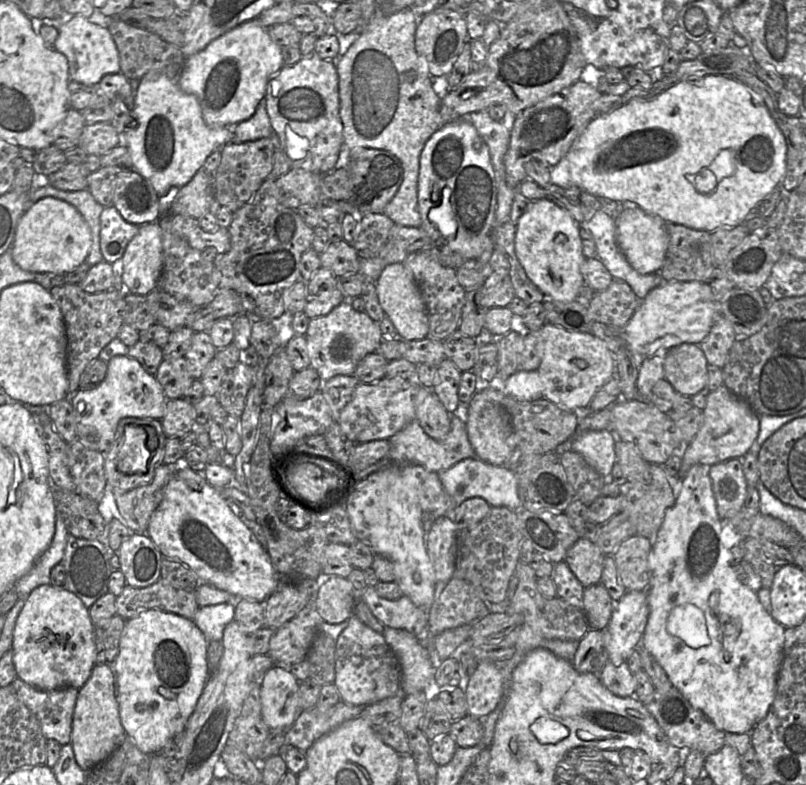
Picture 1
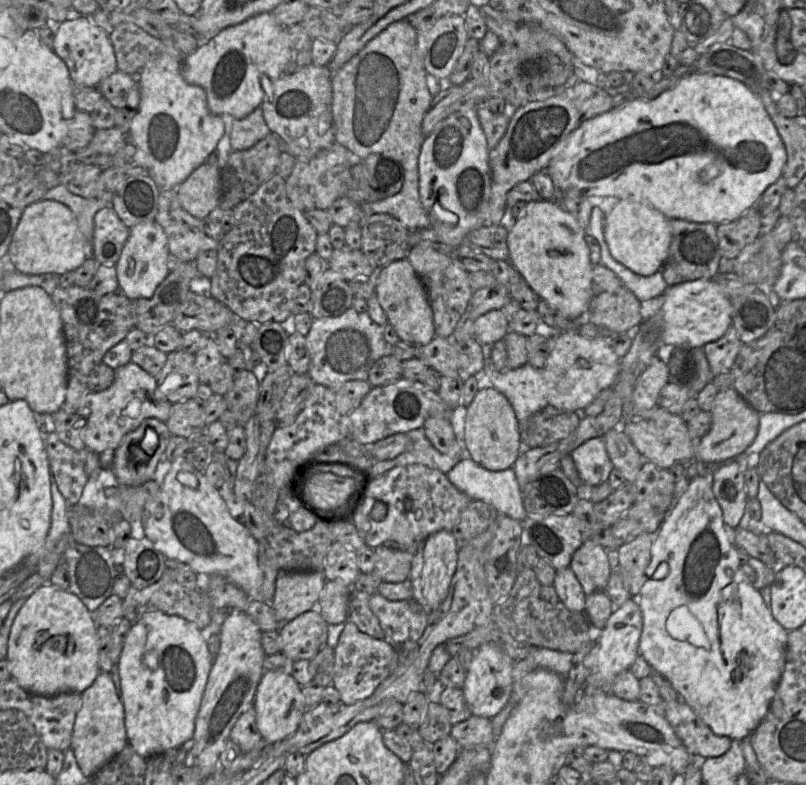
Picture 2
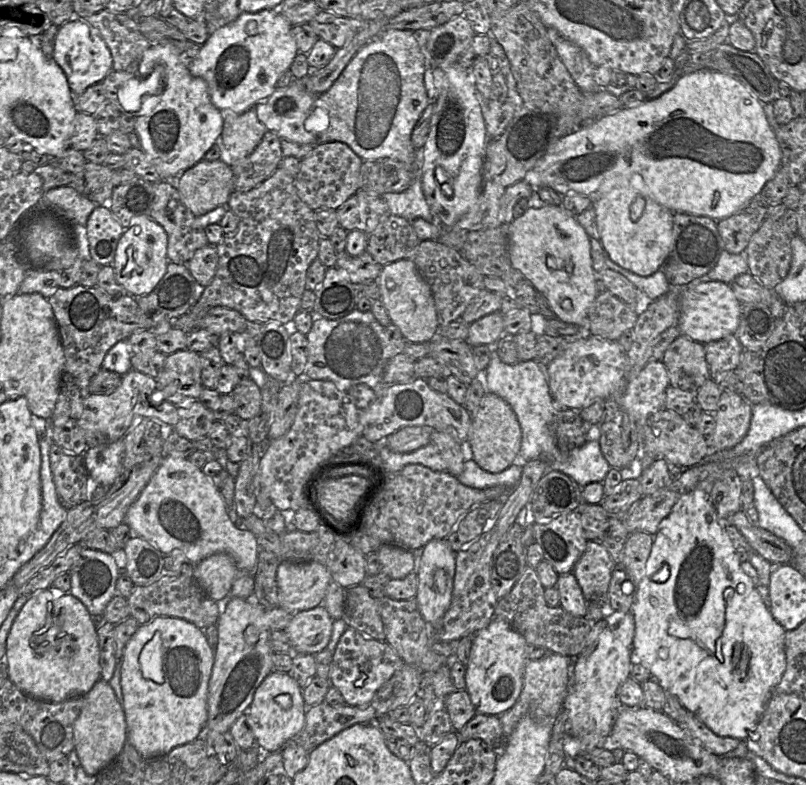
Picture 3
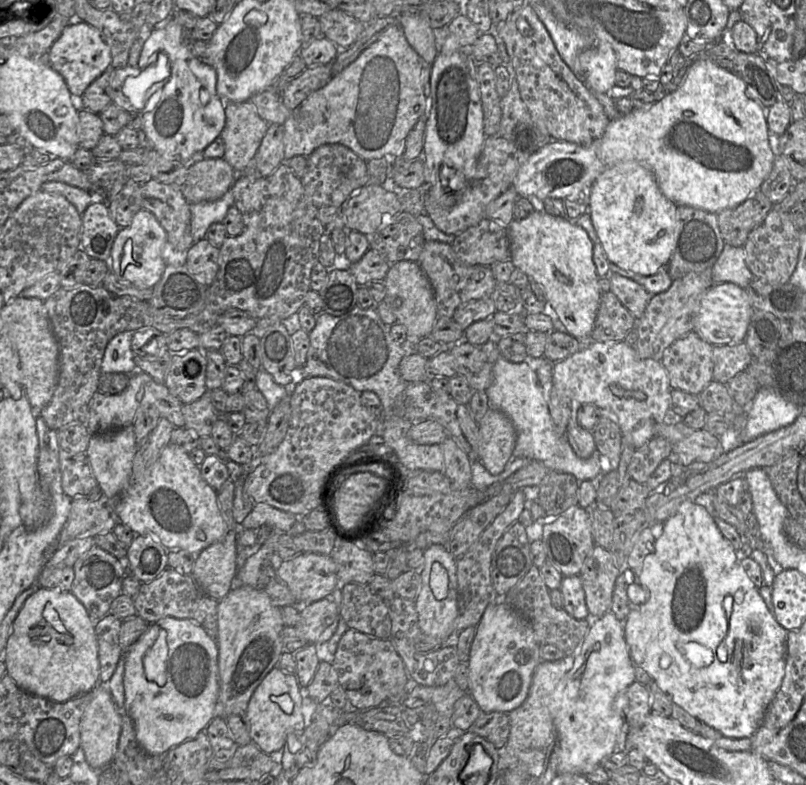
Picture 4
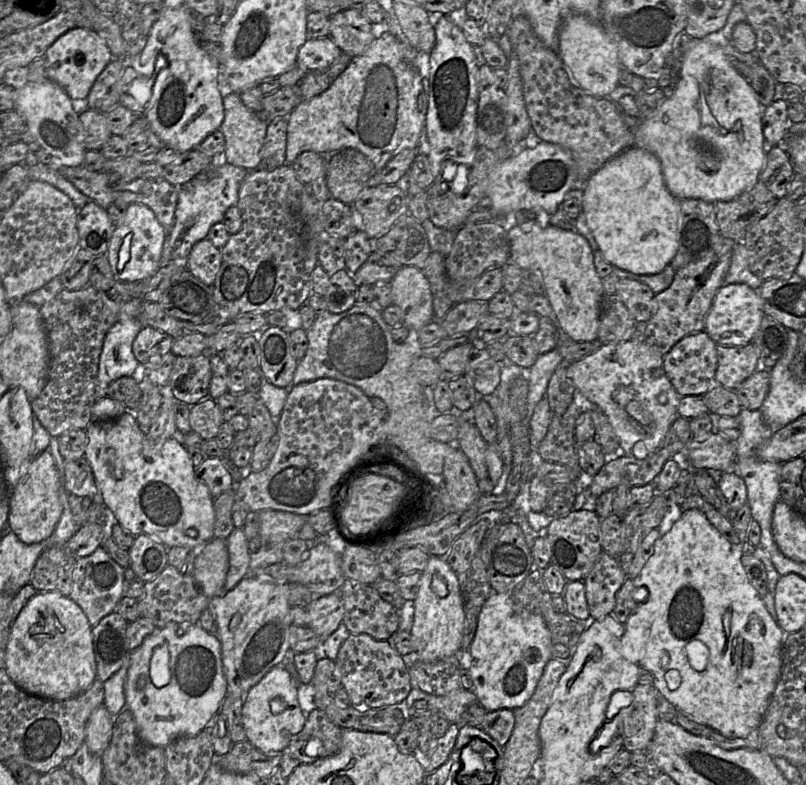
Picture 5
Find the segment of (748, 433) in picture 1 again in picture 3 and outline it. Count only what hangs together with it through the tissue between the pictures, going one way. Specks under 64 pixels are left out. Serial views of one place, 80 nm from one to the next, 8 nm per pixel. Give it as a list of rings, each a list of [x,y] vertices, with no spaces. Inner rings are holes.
[[[723,391],[716,411],[715,429],[705,436],[715,452],[735,447],[746,436],[752,417],[752,405],[739,393]]]

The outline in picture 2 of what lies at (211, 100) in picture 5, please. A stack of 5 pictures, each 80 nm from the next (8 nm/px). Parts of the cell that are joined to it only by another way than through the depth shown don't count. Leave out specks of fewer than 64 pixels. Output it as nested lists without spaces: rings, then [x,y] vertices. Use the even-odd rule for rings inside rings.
[[[161,54],[142,68],[139,81],[140,103],[127,133],[136,148],[137,162],[147,169],[148,175],[160,190],[176,190],[195,169],[206,162],[225,136],[222,117],[210,112],[205,91],[201,87],[185,81],[182,62],[170,54]]]

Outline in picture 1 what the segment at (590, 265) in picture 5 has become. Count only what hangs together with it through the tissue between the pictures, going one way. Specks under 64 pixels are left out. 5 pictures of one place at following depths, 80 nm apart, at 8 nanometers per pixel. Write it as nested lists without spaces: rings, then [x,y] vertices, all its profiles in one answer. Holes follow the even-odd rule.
[[[547,199],[528,201],[516,223],[515,253],[529,279],[547,299],[571,302],[580,298],[584,284],[581,265],[585,260],[580,223]]]

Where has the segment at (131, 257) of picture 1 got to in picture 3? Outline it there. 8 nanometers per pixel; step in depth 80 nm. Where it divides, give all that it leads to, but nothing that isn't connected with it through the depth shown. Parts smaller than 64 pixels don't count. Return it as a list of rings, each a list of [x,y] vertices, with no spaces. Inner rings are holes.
[[[141,215],[132,220],[130,226],[124,229],[118,241],[114,260],[111,264],[117,282],[123,286],[127,294],[141,297],[151,293],[161,281],[167,271],[169,259],[167,257],[167,235],[163,227],[150,216]]]

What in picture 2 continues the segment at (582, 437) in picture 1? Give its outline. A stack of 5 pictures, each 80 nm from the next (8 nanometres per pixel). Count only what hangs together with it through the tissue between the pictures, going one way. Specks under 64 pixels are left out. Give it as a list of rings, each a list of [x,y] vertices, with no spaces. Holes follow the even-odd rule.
[[[603,436],[586,440],[571,453],[584,489],[608,481],[614,466],[608,456]]]

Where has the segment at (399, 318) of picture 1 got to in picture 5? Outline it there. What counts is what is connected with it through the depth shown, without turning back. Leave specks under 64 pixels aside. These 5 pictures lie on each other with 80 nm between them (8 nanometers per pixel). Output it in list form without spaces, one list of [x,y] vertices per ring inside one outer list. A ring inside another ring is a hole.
[[[402,266],[390,280],[392,303],[404,313],[404,325],[417,332],[434,319],[433,293],[421,269]]]

